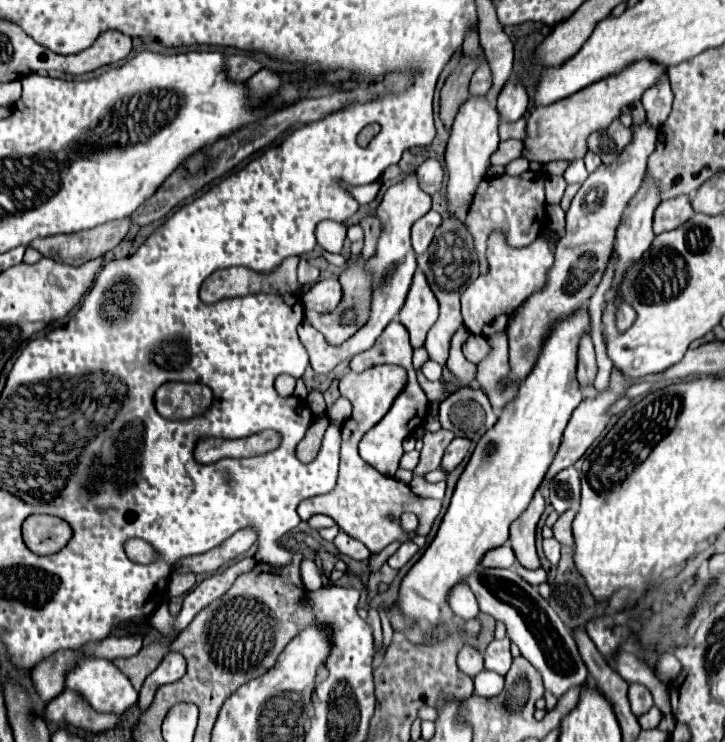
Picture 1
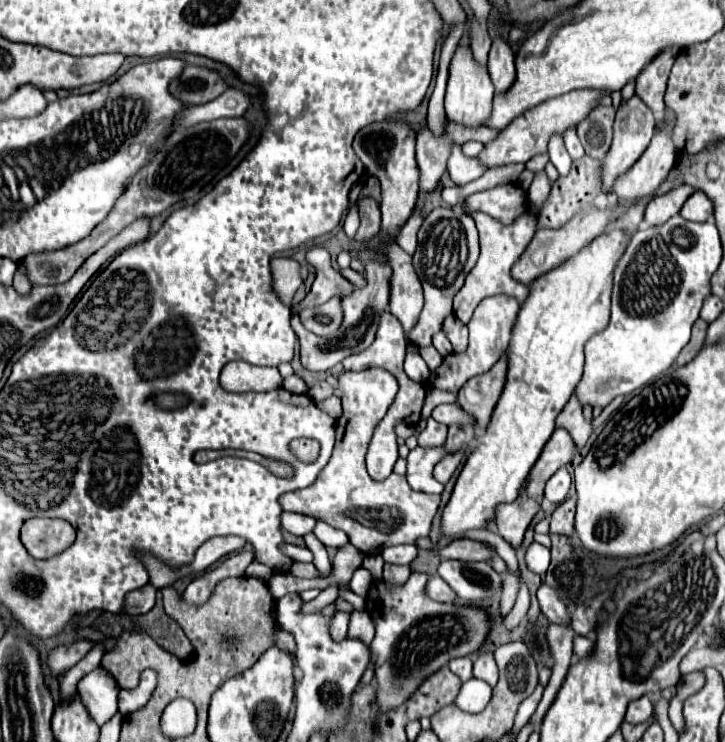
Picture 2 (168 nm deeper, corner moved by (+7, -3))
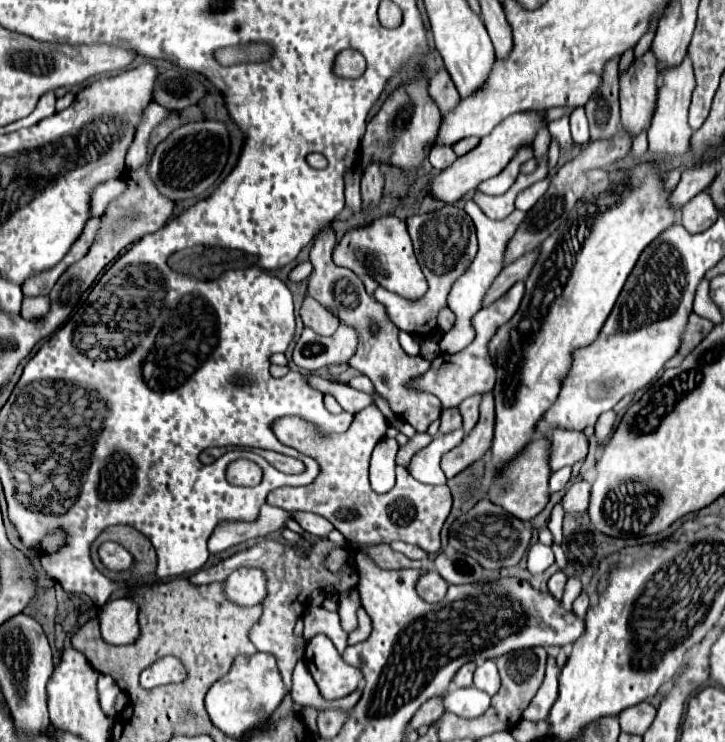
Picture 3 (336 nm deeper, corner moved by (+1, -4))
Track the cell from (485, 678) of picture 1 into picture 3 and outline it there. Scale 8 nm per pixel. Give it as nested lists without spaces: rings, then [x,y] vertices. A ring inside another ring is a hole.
[[[455,688],[445,696],[445,710],[461,716],[461,718],[477,718],[491,704],[491,696],[481,692],[479,688]]]

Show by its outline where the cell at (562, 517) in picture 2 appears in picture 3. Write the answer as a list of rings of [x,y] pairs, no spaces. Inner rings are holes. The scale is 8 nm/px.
[[[585,480],[573,484],[567,490],[567,494],[563,496],[563,500],[561,500],[563,510],[567,514],[581,514],[581,512],[585,512],[587,504],[589,504],[589,488],[591,488],[591,484],[585,482]]]

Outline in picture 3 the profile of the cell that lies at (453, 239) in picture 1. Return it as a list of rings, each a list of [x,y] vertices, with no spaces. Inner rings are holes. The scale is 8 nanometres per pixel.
[[[445,204],[443,208],[439,208],[435,212],[417,214],[417,216],[407,218],[407,230],[413,240],[419,266],[429,282],[429,290],[421,300],[409,302],[409,300],[397,296],[397,294],[391,294],[389,290],[383,290],[379,286],[373,292],[373,298],[387,308],[387,314],[397,324],[397,328],[401,328],[403,332],[409,332],[415,338],[431,338],[439,330],[437,328],[437,312],[441,312],[441,308],[447,308],[447,296],[449,296],[451,286],[475,260],[475,254],[477,254],[475,224],[473,224],[473,220],[469,220],[469,216],[463,208],[453,206],[453,204]]]

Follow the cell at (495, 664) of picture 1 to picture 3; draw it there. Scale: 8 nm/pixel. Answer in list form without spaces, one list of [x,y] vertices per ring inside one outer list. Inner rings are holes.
[[[485,660],[481,666],[477,666],[473,684],[475,684],[475,688],[481,688],[483,692],[487,692],[491,696],[499,690],[501,678],[499,678],[499,672],[497,672],[497,666],[493,660]]]

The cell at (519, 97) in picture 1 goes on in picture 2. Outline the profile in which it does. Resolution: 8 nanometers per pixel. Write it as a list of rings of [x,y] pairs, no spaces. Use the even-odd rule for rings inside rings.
[[[493,35],[491,41],[491,49],[489,49],[489,59],[487,59],[487,67],[489,67],[489,75],[491,81],[495,85],[497,93],[503,93],[511,87],[511,83],[515,81],[515,63],[513,63],[515,55],[511,45],[499,35]]]

